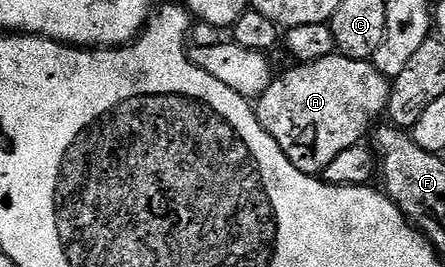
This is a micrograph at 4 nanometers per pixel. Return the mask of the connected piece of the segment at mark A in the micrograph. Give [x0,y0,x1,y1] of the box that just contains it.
[256,53,390,176]

